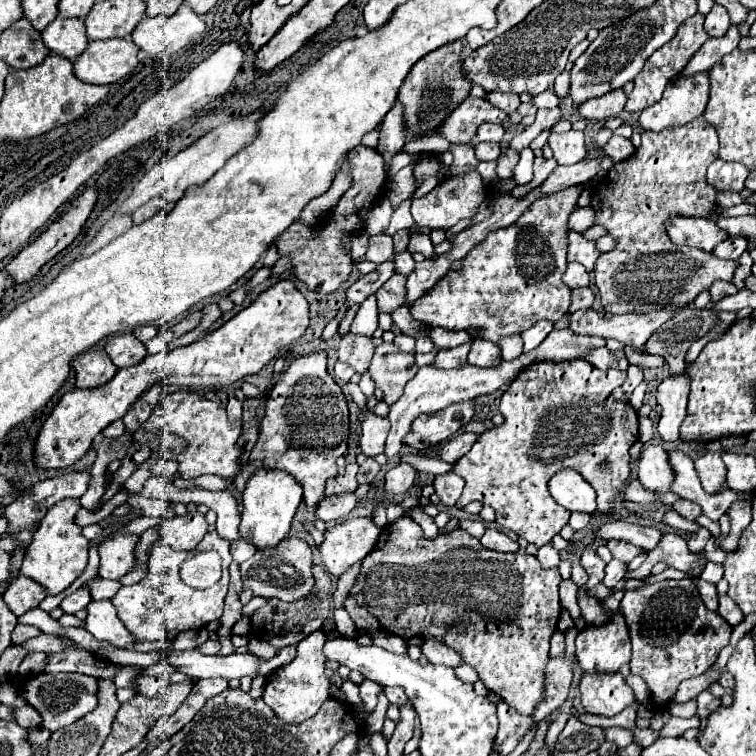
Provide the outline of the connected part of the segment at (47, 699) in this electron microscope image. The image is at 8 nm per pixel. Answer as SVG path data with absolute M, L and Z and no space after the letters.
M58 672L58 674L38 674L30 678L24 686L24 698L26 702L38 710L42 716L42 726L50 728L50 732L56 732L58 728L64 728L84 714L92 712L98 704L98 684L94 676L84 674L70 674L70 672Z

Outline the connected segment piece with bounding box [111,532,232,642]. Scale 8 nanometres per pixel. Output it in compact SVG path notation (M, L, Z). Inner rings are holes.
M208 532L204 536L208 542L200 544L198 550L216 550L222 554L222 564L224 564L224 574L218 584L206 590L196 590L190 588L182 582L178 574L178 566L186 560L184 552L172 550L166 540L158 538L156 544L148 550L148 572L146 576L132 584L132 586L122 586L116 595L111 599L114 604L118 617L122 620L125 627L134 634L138 642L164 642L168 638L166 628L170 628L170 638L180 634L182 630L196 630L206 626L212 620L218 620L222 616L224 608L224 596L228 590L228 566L232 562L230 556L230 542L220 538L216 532Z

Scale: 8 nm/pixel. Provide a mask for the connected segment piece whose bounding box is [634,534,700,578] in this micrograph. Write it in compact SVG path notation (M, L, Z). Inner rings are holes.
M664 534L662 544L658 544L654 552L648 552L644 564L638 570L634 570L634 578L648 576L656 562L666 562L670 568L692 574L692 578L700 576L700 572L694 572L698 568L698 556L688 550L686 540L678 534Z

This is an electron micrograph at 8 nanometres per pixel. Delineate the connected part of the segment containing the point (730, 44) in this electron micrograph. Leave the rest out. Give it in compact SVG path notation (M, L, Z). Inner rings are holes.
M732 24L730 30L726 32L726 36L722 36L722 38L718 38L718 40L714 40L714 38L706 40L706 42L702 44L702 48L688 60L688 64L684 66L684 70L680 72L680 76L690 78L690 76L694 76L694 74L698 74L698 72L710 70L722 56L726 56L728 52L732 52L732 50L738 46L740 38L742 38L742 36L740 36L740 32L738 32L738 28Z

